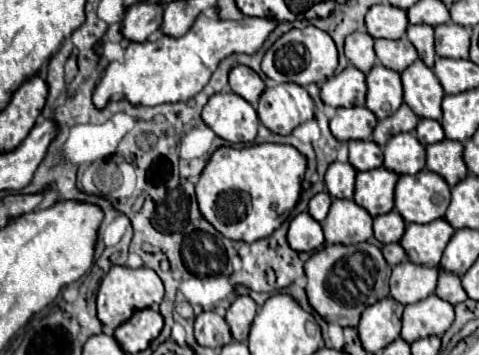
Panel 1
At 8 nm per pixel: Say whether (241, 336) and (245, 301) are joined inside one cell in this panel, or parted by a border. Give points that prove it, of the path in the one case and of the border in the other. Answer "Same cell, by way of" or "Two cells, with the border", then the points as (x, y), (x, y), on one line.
Same cell, by way of (245, 319)

